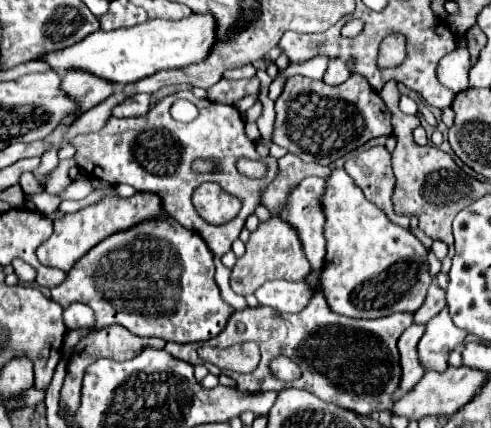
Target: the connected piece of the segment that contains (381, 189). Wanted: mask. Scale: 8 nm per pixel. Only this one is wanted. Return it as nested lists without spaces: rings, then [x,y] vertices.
[[[374,146],[360,152],[354,158],[348,158],[344,170],[354,180],[354,184],[364,192],[364,196],[380,210],[384,210],[394,224],[408,228],[410,218],[396,214],[392,208],[392,192],[396,178],[392,174],[390,158],[392,156],[384,146]]]

